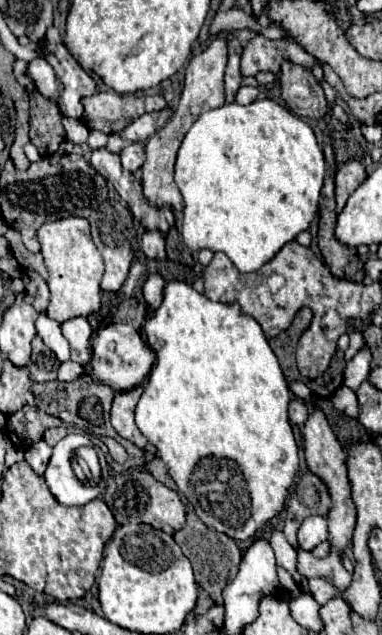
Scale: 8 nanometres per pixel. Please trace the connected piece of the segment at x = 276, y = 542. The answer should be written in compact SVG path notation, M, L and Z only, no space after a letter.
M273 532L273 536L271 536L271 548L275 552L277 564L283 566L291 574L291 578L303 588L303 594L309 594L307 578L297 572L297 552L293 550L293 546L285 540L285 536L281 532Z

